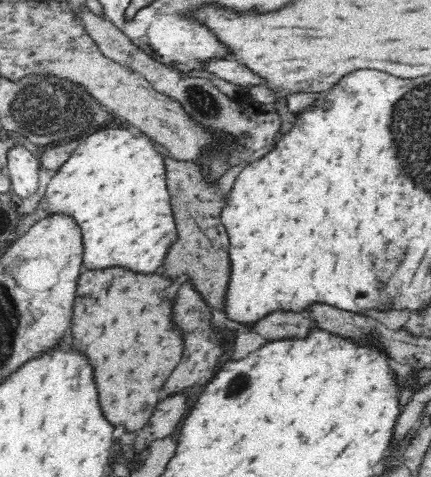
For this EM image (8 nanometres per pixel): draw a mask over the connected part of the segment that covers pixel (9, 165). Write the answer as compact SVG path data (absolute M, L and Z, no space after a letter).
M13 143L6 152L5 170L11 180L11 188L21 197L34 194L39 187L41 162L22 144Z

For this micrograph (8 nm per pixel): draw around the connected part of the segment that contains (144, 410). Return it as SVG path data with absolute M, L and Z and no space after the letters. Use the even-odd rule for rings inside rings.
M124 270L110 272L82 272L72 306L72 350L82 354L94 372L94 382L98 390L98 404L102 416L114 428L124 428L126 432L138 432L148 424L148 418L156 410L158 392L170 372L182 358L182 338L170 326L170 304L162 304L158 290L170 282L162 276L134 276Z

